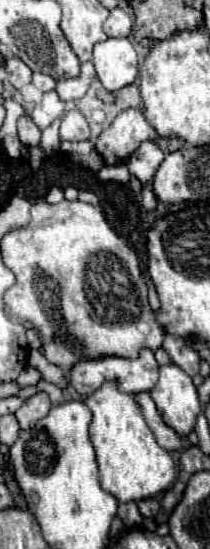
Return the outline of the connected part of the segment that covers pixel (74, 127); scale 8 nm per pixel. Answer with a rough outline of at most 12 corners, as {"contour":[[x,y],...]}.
{"contour":[[77,109],[61,119],[61,139],[89,139],[89,125]]}

